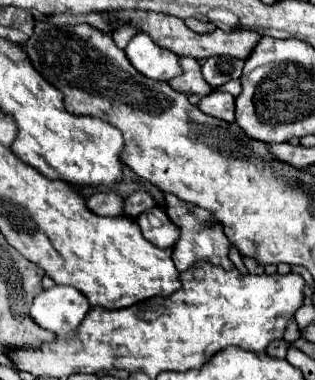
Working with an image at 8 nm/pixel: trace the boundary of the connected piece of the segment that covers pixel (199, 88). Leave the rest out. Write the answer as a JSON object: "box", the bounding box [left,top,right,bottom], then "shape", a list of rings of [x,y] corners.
{"box":[170,57,212,97],"shape":[[[182,57],[180,65],[184,69],[184,73],[170,81],[172,89],[184,91],[186,95],[200,95],[200,97],[206,97],[212,93],[212,87],[208,87],[208,83],[204,81],[204,77],[200,73],[200,63],[196,59]]]}

